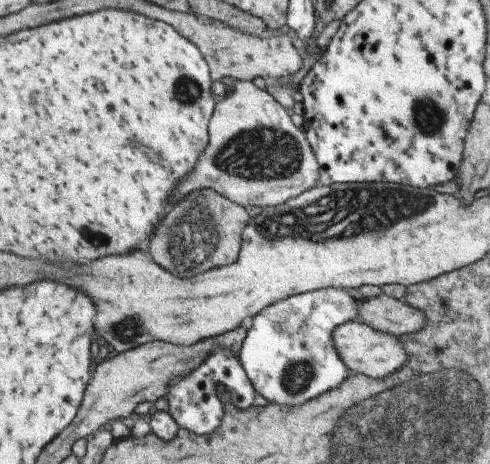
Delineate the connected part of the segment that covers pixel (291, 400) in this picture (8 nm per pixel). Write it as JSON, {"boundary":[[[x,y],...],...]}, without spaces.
{"boundary":[[[328,287],[289,296],[259,312],[238,353],[254,390],[270,402],[300,406],[338,388],[348,376],[348,366],[338,356],[332,330],[358,320],[358,302],[348,289]]]}

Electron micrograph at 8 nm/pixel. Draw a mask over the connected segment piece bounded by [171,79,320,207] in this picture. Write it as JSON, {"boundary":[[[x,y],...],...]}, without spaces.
{"boundary":[[[229,81],[233,87],[232,92],[223,99],[218,99],[210,118],[208,147],[197,160],[193,171],[179,180],[171,206],[195,189],[210,187],[243,207],[269,207],[284,204],[286,200],[296,198],[318,185],[320,164],[306,140],[306,130],[294,125],[286,109],[266,89],[258,88],[252,81]]]}

